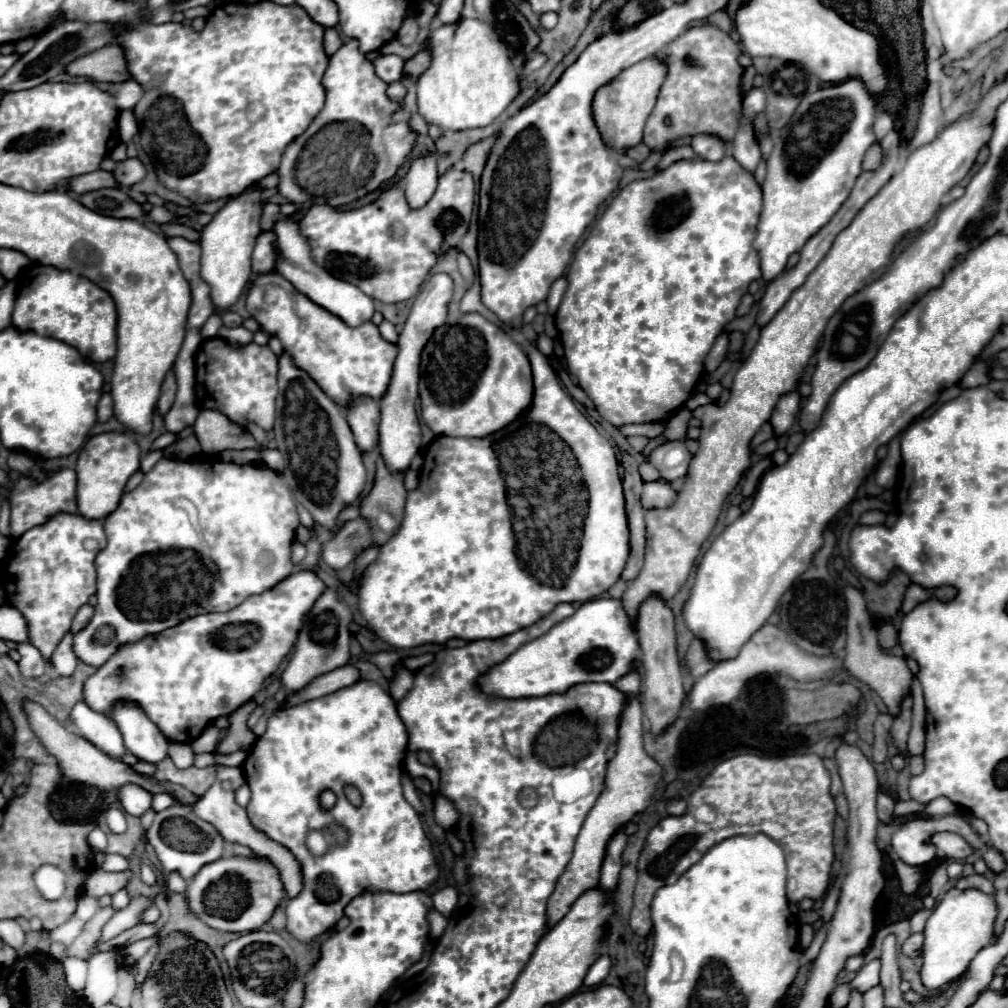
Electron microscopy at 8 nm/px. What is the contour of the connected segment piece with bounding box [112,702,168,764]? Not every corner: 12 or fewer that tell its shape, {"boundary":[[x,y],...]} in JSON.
{"boundary":[[120,702],[112,718],[128,752],[156,764],[168,740],[134,702]]}

